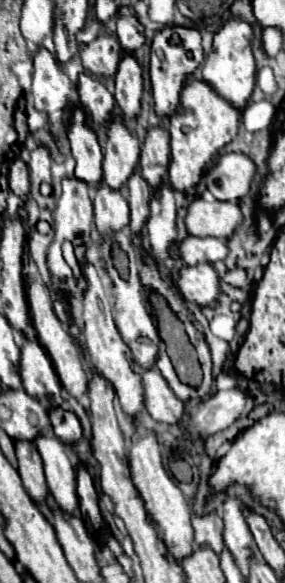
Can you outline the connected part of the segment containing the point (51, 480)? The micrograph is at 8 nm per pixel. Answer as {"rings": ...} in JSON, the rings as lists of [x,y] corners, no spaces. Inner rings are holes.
{"rings":[[[38,437],[36,439],[38,453],[44,461],[46,481],[50,493],[58,507],[68,513],[76,515],[78,497],[76,497],[76,463],[72,449],[68,449],[58,437]]]}

